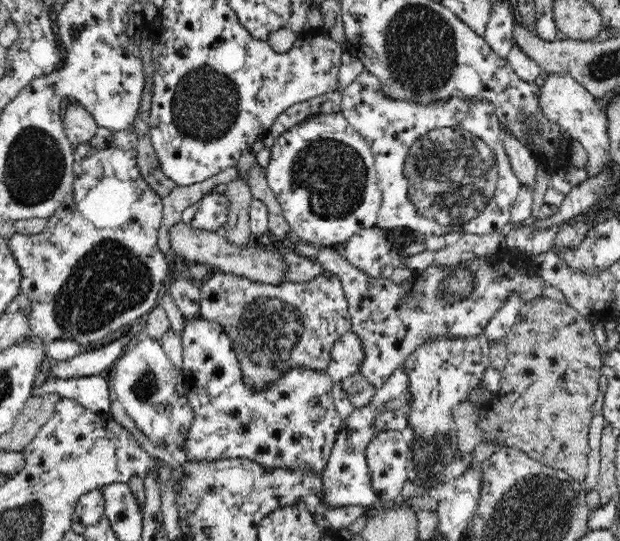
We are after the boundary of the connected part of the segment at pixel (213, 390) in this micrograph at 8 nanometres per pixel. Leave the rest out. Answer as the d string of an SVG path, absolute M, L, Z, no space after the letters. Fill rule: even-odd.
M201 315L193 316L193 319L185 319L183 325L183 331L181 331L181 340L183 340L183 367L184 370L184 387L186 388L186 396L192 409L192 422L188 427L187 435L183 444L183 455L185 462L193 464L212 463L223 459L245 458L251 459L256 463L259 463L264 468L299 468L305 467L307 470L313 470L313 472L323 473L327 461L331 455L333 449L333 442L335 436L338 434L340 427L342 426L342 419L339 417L338 411L334 406L334 382L328 375L328 370L313 370L311 368L303 366L295 366L286 369L279 377L267 383L265 387L251 387L246 383L246 378L243 374L243 366L238 361L238 356L229 334L218 324L217 321L210 321Z

